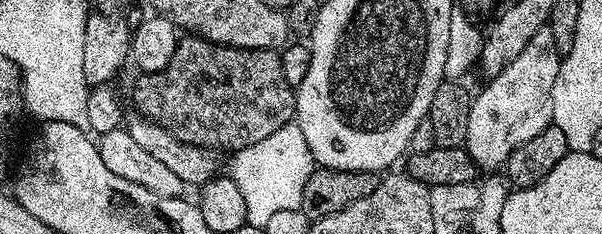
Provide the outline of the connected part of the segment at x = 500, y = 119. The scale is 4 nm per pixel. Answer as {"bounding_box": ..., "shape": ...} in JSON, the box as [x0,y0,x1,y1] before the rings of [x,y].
{"bounding_box":[463,28,561,170],"shape":[[[549,28],[540,29],[517,58],[507,63],[499,75],[488,78],[489,86],[477,98],[472,98],[463,148],[478,170],[500,170],[515,147],[527,143],[527,139],[535,139],[539,131],[553,124],[552,87],[561,60]]]}

